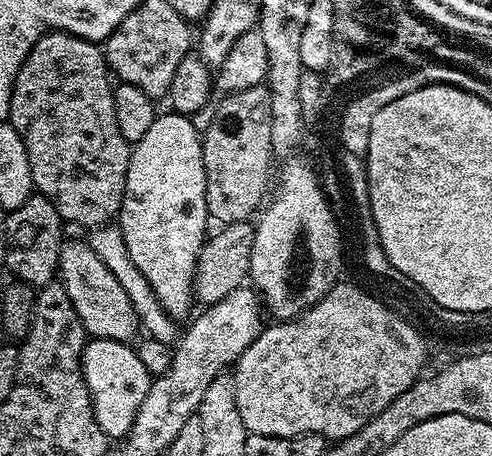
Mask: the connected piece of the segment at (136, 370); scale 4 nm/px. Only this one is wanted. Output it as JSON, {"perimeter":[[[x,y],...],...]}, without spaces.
{"perimeter":[[[102,336],[90,339],[81,349],[81,377],[85,379],[99,430],[103,430],[106,438],[128,436],[139,414],[139,406],[143,406],[143,398],[147,398],[147,390],[154,382],[154,377],[149,375],[147,367],[140,361],[134,345]]]}

